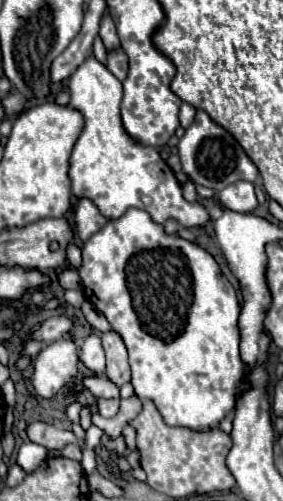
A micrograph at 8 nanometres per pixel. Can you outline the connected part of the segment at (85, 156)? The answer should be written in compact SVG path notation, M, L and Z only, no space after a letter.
M88 55L82 65L76 67L76 71L68 79L68 93L70 93L70 109L76 109L84 117L84 127L82 133L72 149L72 167L68 171L70 177L70 189L76 199L90 199L98 211L106 219L120 219L130 207L144 209L154 223L164 223L166 219L176 219L182 227L190 229L200 229L202 233L214 233L212 231L212 219L208 209L202 203L190 203L182 195L182 187L176 181L172 169L162 161L160 153L154 147L142 147L134 143L122 127L120 121L120 101L122 101L122 83L102 65L94 55Z

